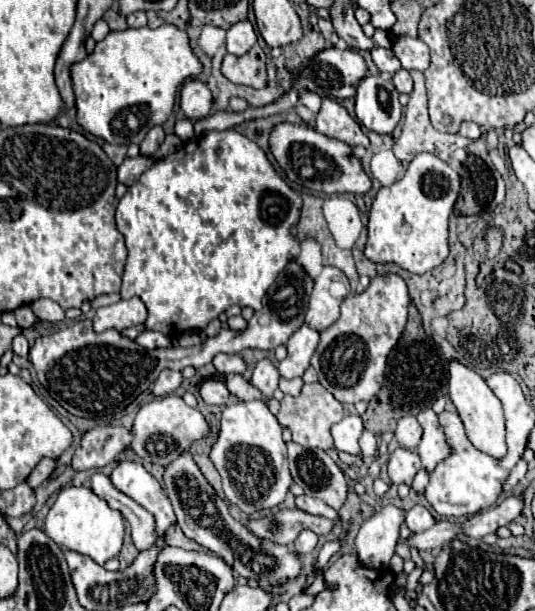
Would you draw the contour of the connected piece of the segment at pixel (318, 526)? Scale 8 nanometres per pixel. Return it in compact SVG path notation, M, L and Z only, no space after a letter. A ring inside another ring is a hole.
M286 509L270 517L262 517L248 523L248 529L256 533L260 539L276 541L280 545L292 545L300 531L310 529L316 535L326 535L332 531L334 521L304 513L302 509Z

